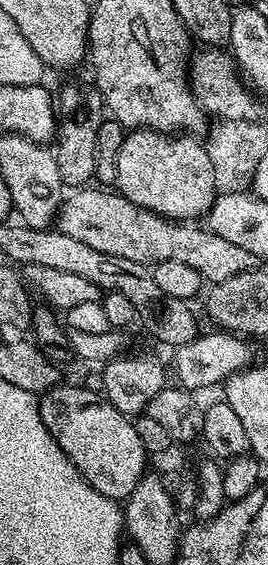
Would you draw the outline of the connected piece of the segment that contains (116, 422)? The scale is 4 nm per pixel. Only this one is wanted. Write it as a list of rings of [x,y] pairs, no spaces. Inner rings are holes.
[[[65,385],[52,386],[40,395],[41,419],[47,432],[53,435],[61,451],[99,493],[114,500],[128,498],[147,473],[147,455],[134,419],[120,414],[97,390]]]

